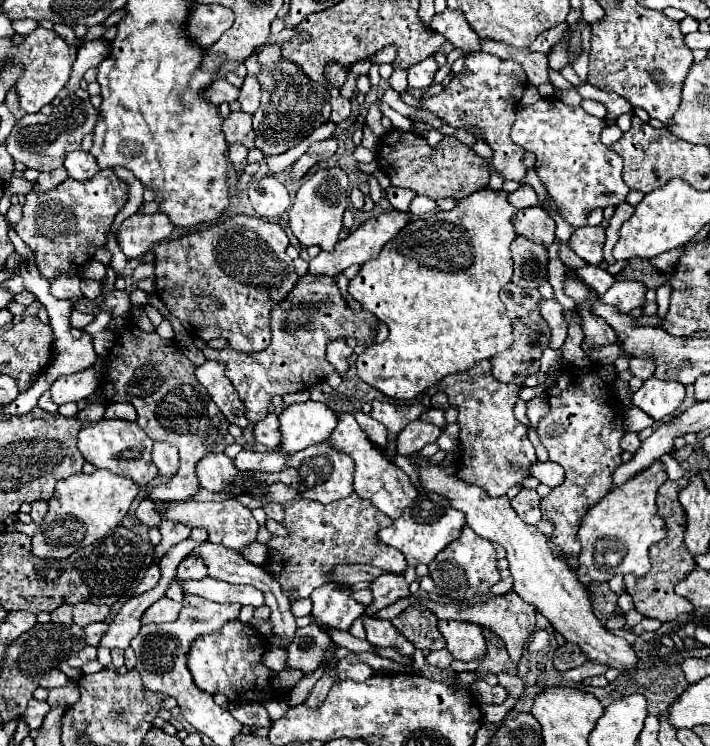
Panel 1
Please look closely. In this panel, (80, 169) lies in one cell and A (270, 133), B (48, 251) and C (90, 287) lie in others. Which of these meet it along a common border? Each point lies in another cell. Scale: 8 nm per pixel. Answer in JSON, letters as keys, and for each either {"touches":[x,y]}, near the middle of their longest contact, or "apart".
{"A":"apart","B":{"touches":[86,179]},"C":"apart"}

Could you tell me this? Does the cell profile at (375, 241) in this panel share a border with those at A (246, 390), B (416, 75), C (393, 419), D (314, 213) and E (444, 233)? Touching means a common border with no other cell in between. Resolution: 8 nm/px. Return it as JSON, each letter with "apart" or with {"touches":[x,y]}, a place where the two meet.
{"A":{"touches":[320,275]},"B":"apart","C":"apart","D":{"touches":[332,249]},"E":{"touches":[386,243]}}

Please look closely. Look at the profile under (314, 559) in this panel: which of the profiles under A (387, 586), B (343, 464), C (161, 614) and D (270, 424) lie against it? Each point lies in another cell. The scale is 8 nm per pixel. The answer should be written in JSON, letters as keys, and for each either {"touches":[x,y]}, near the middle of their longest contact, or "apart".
{"A":{"touches":[394,572]},"B":{"touches":[323,502]},"C":"apart","D":"apart"}

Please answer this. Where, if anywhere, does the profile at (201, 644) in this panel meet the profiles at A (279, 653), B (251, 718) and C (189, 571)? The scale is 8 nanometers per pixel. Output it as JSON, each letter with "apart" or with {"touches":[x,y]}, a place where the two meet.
{"A":{"touches":[264,663]},"B":{"touches":[246,701]},"C":"apart"}

